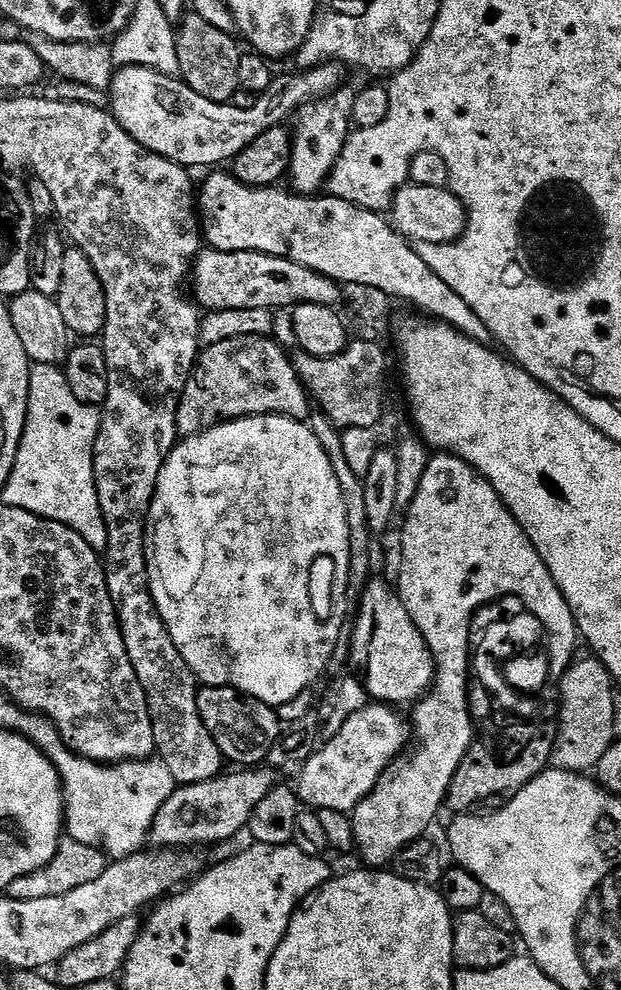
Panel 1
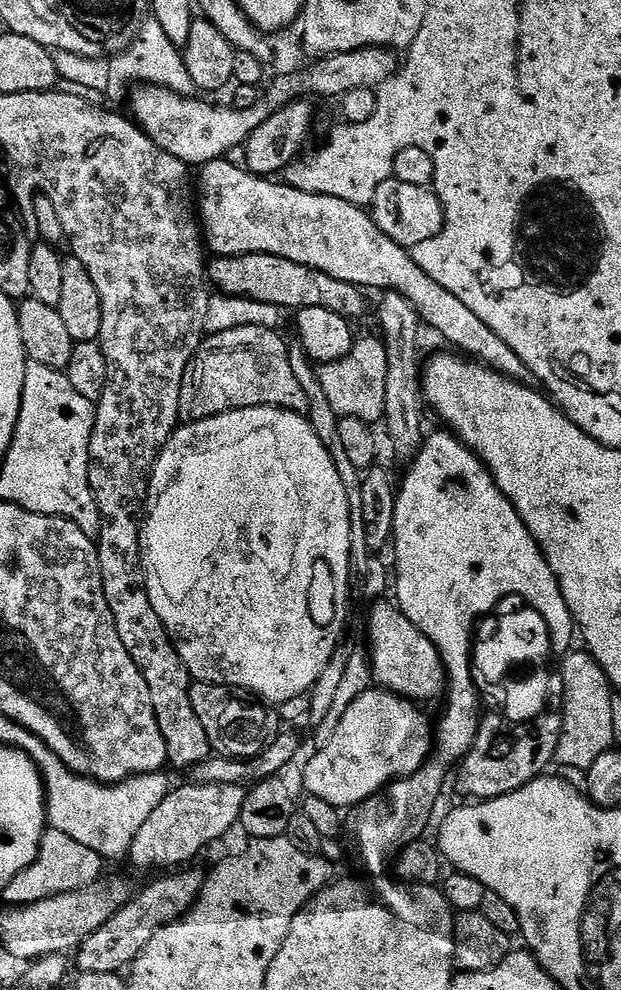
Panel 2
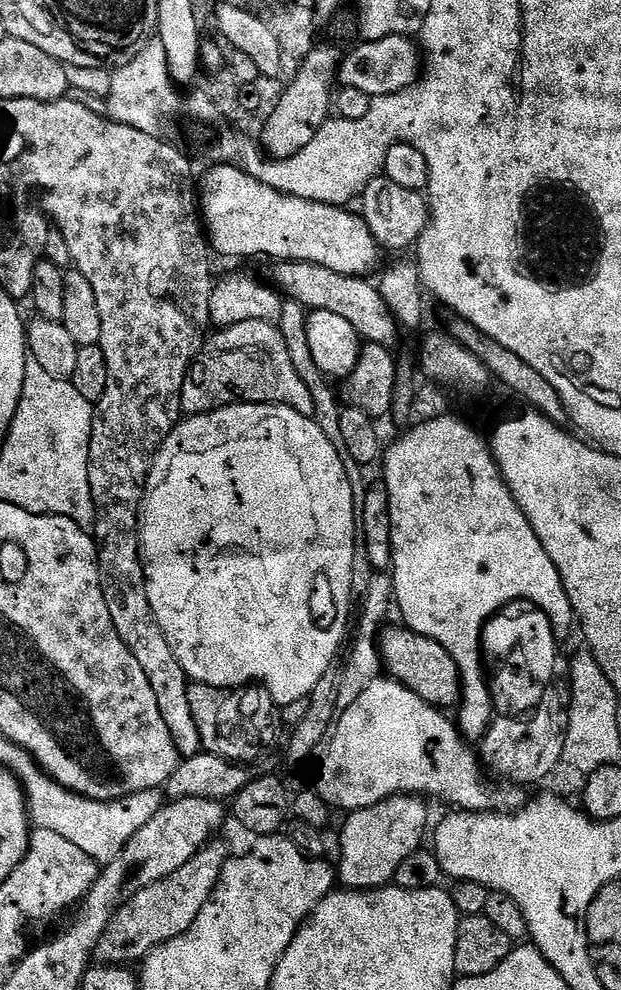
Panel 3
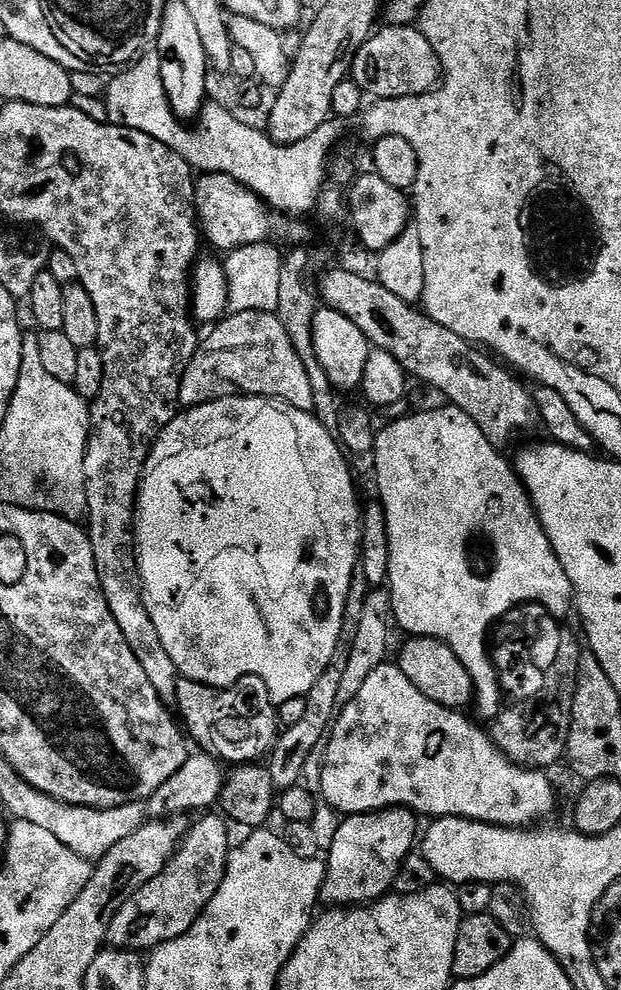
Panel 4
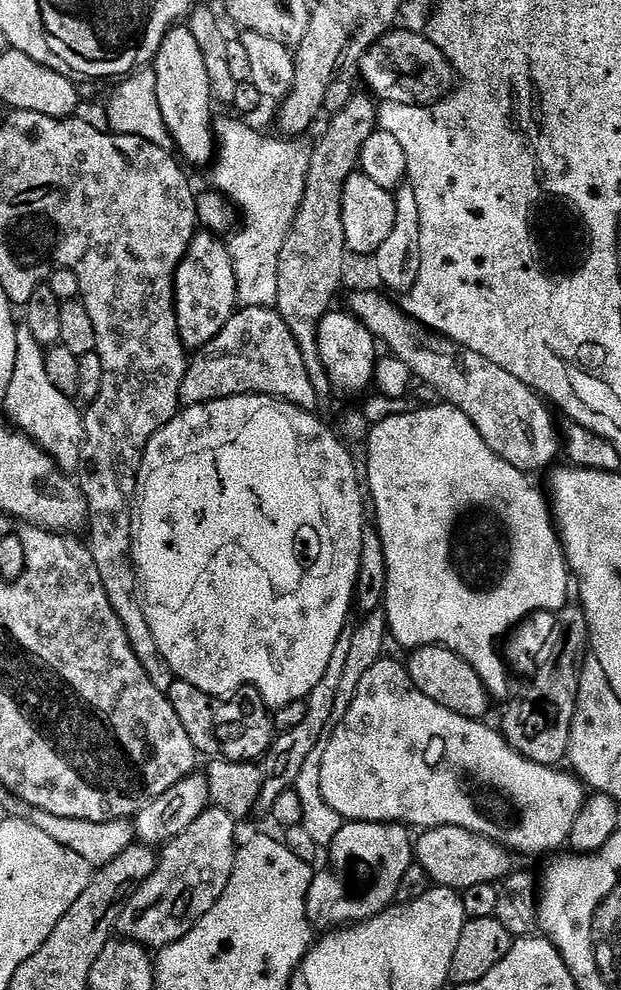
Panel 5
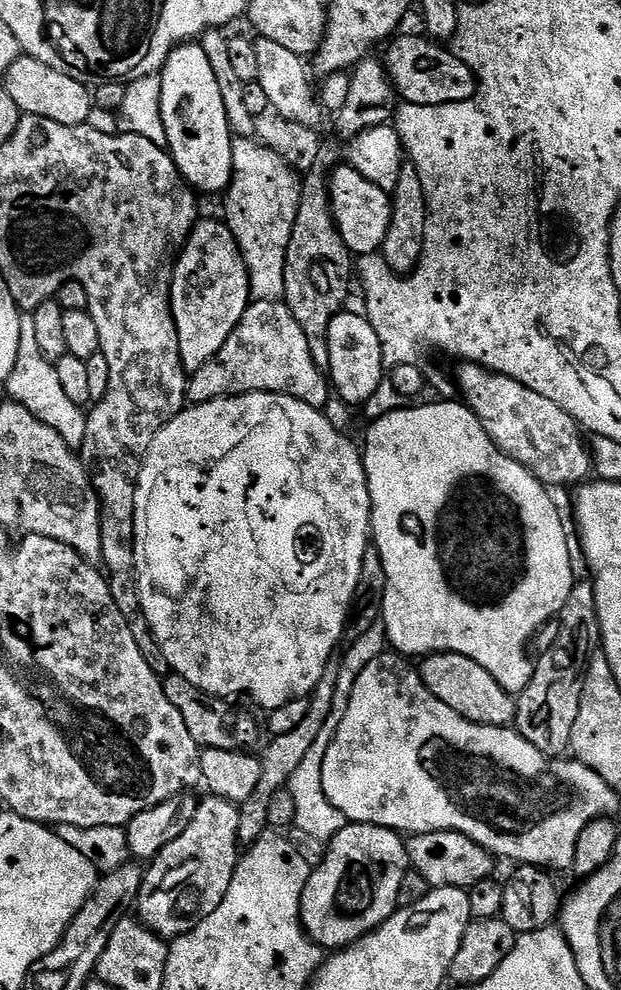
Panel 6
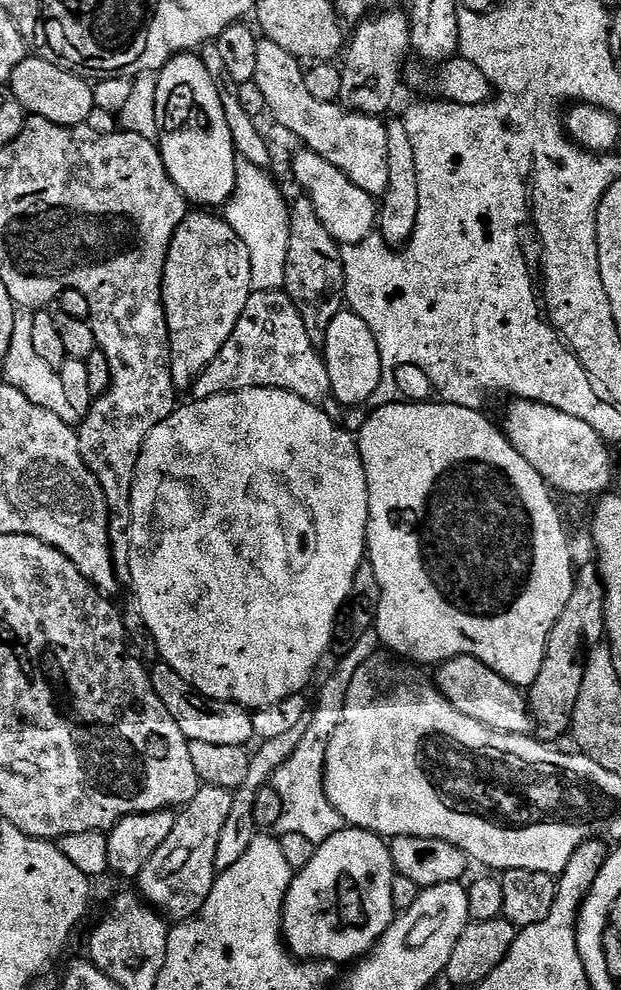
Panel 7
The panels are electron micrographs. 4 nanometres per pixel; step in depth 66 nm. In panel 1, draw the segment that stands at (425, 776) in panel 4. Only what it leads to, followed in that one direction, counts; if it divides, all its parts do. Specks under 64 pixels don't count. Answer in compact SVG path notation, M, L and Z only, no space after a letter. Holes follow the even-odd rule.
M369 702L362 710L358 710L358 714L351 716L346 722L346 726L342 726L342 730L338 730L338 734L334 734L334 738L323 741L310 759L303 761L302 767L299 769L301 772L298 795L309 809L326 808L351 813L352 809L358 806L358 802L362 802L362 798L371 794L378 778L382 778L382 774L391 766L392 761L405 751L410 740L409 725L406 723L405 717L403 720L396 712L399 711L387 704Z

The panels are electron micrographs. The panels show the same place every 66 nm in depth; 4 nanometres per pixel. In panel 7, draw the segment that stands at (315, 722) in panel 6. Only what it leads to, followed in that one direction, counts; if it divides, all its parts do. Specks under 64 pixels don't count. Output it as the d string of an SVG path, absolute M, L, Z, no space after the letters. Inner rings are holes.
M303 727L289 730L281 734L279 738L270 738L259 745L257 752L251 753L250 774L246 774L246 782L232 792L232 805L230 806L230 818L226 818L226 826L222 826L222 838L218 838L218 854L216 855L217 869L226 869L246 854L252 840L257 839L258 829L254 818L254 806L258 798L258 790L269 787L270 781L284 763L298 750L298 742L302 742Z

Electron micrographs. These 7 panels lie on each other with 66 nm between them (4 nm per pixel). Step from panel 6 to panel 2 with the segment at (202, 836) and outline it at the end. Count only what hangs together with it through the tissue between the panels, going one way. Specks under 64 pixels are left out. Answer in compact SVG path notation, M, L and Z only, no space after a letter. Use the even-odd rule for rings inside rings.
M191 868L177 871L175 874L161 875L164 876L161 880L146 885L141 892L139 889L128 903L122 905L101 928L94 930L94 934L90 934L90 938L86 938L80 947L75 949L75 967L77 964L80 972L90 974L123 973L135 962L138 954L146 950L146 942L154 938L157 930L183 916L200 897L206 876L198 869ZM188 870L189 872L184 872Z

